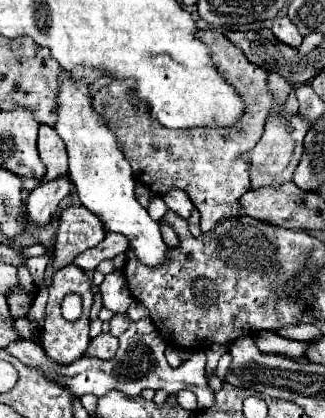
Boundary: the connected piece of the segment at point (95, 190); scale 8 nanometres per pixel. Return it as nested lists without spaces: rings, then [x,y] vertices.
[[[69,72],[61,74],[61,94],[59,94],[59,118],[55,124],[57,134],[69,152],[69,180],[75,184],[79,200],[89,208],[107,230],[121,232],[129,238],[135,256],[143,264],[157,266],[163,264],[167,246],[161,238],[159,224],[151,220],[147,210],[139,204],[135,196],[135,176],[119,150],[119,142],[107,124],[93,112],[91,94],[87,82],[73,82]]]

